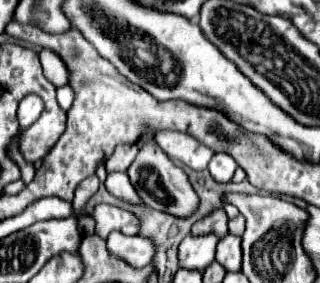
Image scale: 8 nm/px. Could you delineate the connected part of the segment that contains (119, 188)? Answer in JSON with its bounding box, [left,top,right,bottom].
[106,173,142,205]

